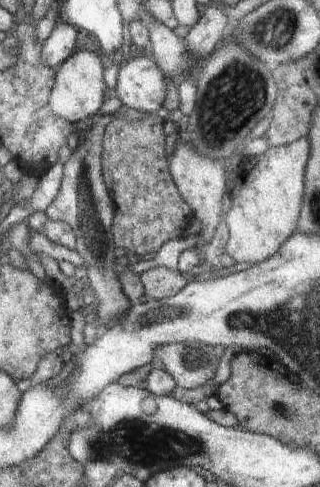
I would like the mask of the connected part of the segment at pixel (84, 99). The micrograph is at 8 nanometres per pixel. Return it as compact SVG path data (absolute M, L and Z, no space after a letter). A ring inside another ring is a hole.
M75 50L69 58L64 60L60 70L55 72L54 84L49 98L51 110L56 116L64 118L70 123L77 123L98 114L104 100L106 100L107 86L103 81L104 71L101 57L93 52Z

